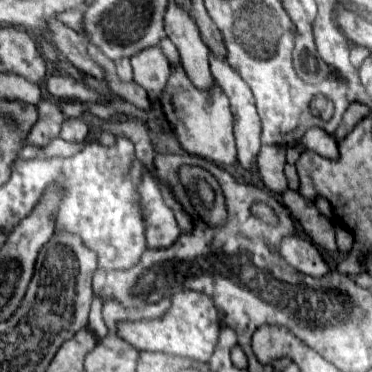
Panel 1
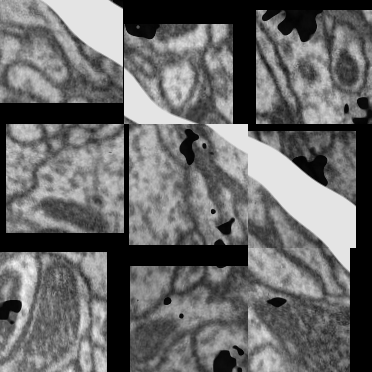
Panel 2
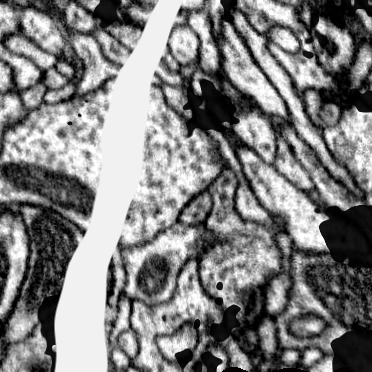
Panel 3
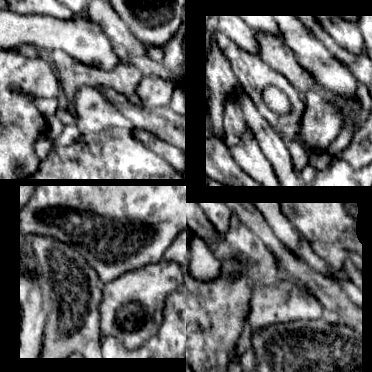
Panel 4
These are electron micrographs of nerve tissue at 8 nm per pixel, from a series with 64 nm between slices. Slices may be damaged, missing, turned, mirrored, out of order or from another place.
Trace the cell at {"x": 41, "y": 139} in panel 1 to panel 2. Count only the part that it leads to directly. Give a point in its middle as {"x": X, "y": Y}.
{"x": 78, "y": 138}

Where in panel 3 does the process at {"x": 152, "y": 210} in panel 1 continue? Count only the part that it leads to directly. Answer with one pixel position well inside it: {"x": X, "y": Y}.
{"x": 195, "y": 213}

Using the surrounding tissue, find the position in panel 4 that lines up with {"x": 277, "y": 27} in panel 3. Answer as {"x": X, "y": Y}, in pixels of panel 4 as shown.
{"x": 272, "y": 91}

